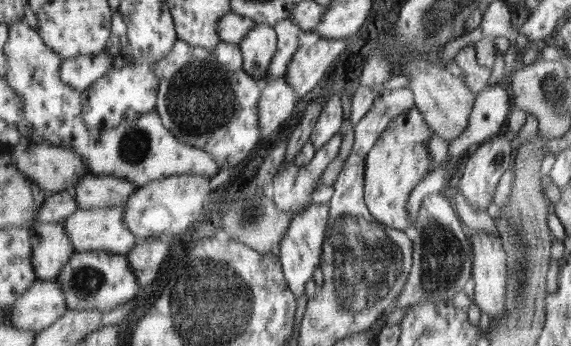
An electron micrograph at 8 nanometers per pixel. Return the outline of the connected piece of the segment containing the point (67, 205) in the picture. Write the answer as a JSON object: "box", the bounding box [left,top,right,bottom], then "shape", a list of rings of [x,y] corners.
{"box":[35,190,78,223],"shape":[[[62,190],[61,192],[47,195],[41,208],[37,209],[35,220],[38,223],[55,223],[65,220],[70,214],[77,212],[78,203],[73,199],[73,190]]]}

